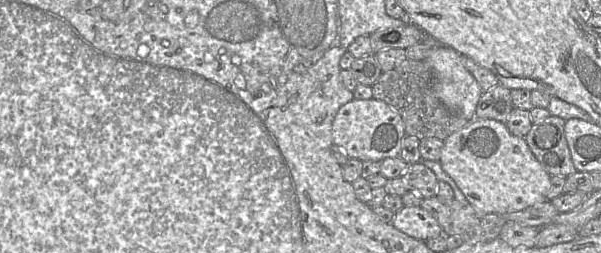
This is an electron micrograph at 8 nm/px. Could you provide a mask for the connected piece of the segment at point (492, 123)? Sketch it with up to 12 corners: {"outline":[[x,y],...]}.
{"outline":[[473,119],[440,164],[471,206],[546,201],[551,176],[524,138]]}

